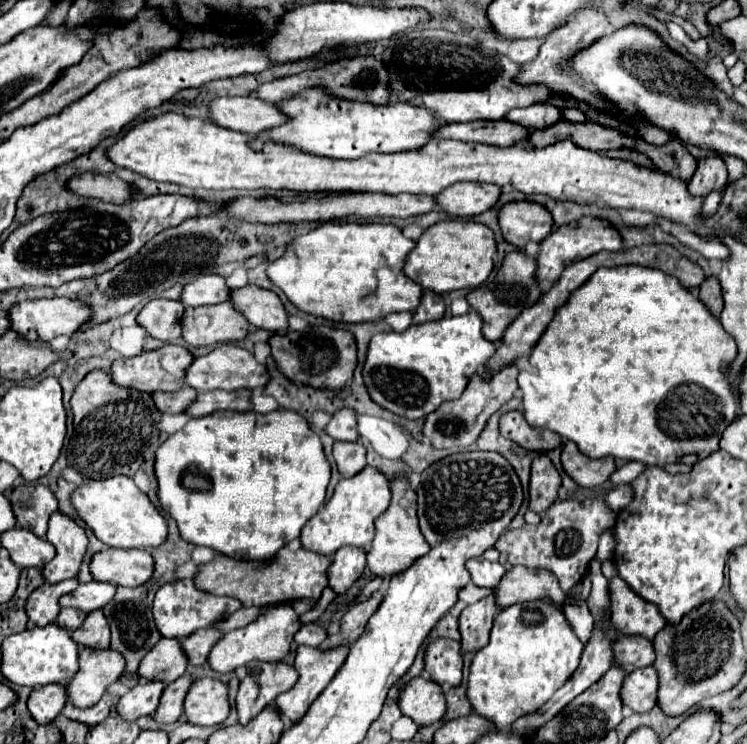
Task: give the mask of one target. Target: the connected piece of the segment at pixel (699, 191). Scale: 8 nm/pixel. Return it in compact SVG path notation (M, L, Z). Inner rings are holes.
M709 156L699 160L699 168L693 174L687 190L691 196L707 196L709 192L723 192L727 184L727 168L723 158Z

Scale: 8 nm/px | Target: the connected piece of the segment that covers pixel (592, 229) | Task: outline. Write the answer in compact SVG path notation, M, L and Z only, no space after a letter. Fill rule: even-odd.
M585 216L577 222L555 228L547 238L543 238L539 242L535 278L537 278L537 284L539 284L541 292L545 292L551 284L555 284L555 280L559 280L559 274L563 272L563 266L569 266L571 262L577 262L579 258L587 258L587 256L593 256L593 254L603 252L603 250L609 250L609 252L621 250L621 236L607 220Z

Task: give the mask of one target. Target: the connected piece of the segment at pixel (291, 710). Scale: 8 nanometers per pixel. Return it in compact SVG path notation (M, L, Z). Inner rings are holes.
M299 645L296 648L296 657L294 661L295 670L299 674L299 680L295 682L295 686L283 694L279 694L275 698L275 708L277 712L289 720L289 724L293 722L299 722L299 718L303 718L303 714L309 710L311 702L325 690L325 686L331 682L331 678L339 672L339 668L343 666L345 658L347 658L347 646L341 646L341 648L335 648L335 650L325 650L321 652L319 648L313 648L313 646ZM331 658L333 658L333 668L331 668Z

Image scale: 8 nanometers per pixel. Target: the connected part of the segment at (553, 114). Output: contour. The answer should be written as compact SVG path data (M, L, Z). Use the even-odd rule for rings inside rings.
M543 102L543 104L533 104L527 108L509 110L505 114L505 118L515 124L527 126L529 130L537 130L537 128L545 128L545 126L559 122L563 118L563 114L561 114L559 106L555 106L551 102Z

